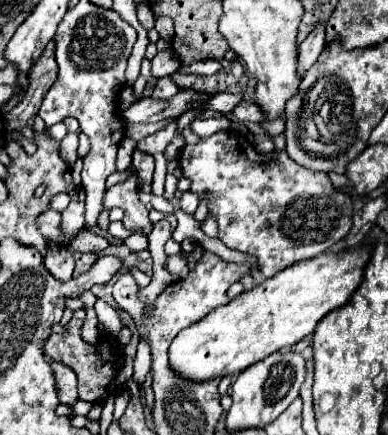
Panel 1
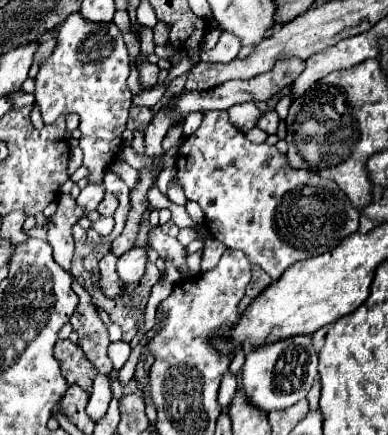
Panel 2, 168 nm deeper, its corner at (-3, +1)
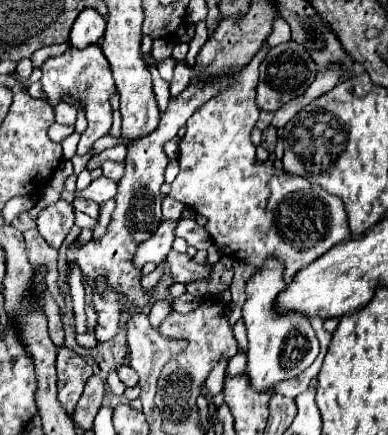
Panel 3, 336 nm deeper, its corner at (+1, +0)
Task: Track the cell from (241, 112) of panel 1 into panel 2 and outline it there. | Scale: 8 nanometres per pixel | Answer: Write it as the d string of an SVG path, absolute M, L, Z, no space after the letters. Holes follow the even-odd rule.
M268 111L262 115L262 119L258 121L258 127L262 131L266 131L268 135L274 135L276 129L278 129L278 113L276 111Z

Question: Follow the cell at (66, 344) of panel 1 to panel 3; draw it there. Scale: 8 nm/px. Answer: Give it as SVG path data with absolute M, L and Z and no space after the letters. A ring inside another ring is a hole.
M60 346L56 370L58 370L58 400L66 408L66 412L72 414L86 380L92 376L92 366L86 364L86 360L80 358L74 350Z

